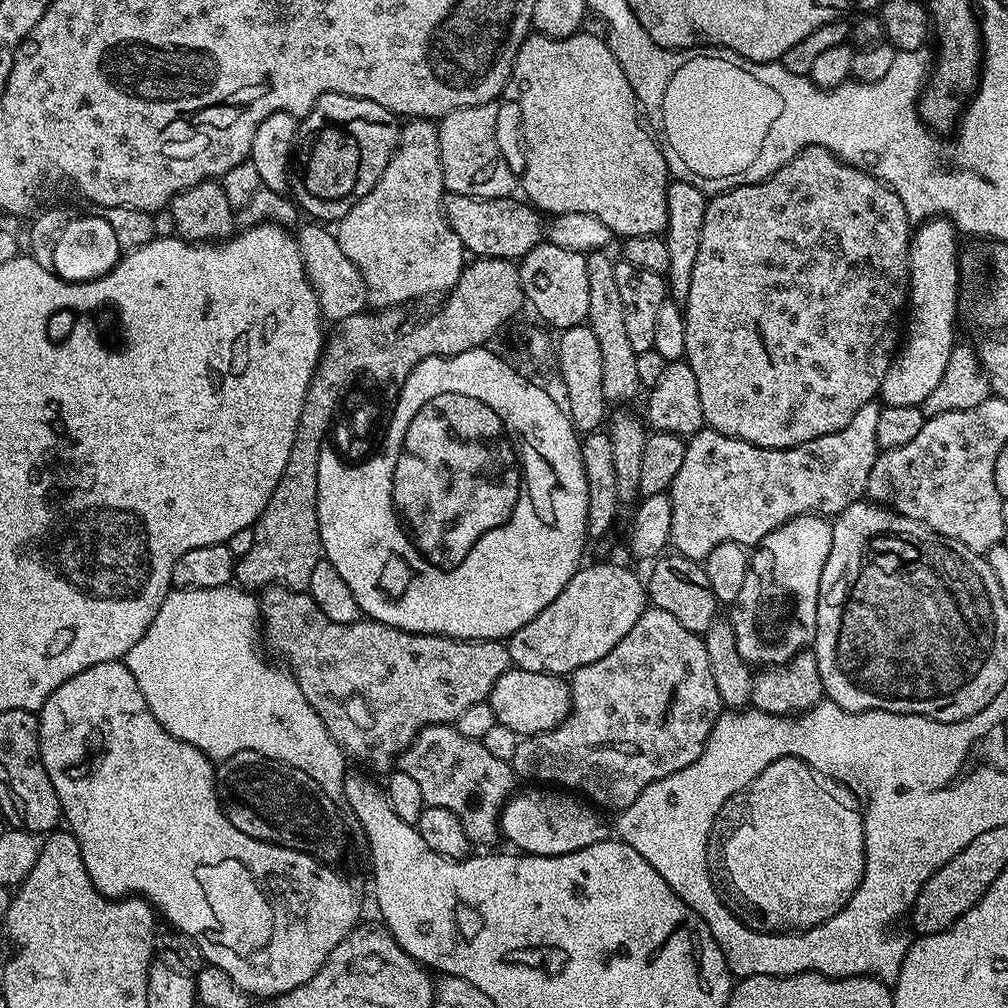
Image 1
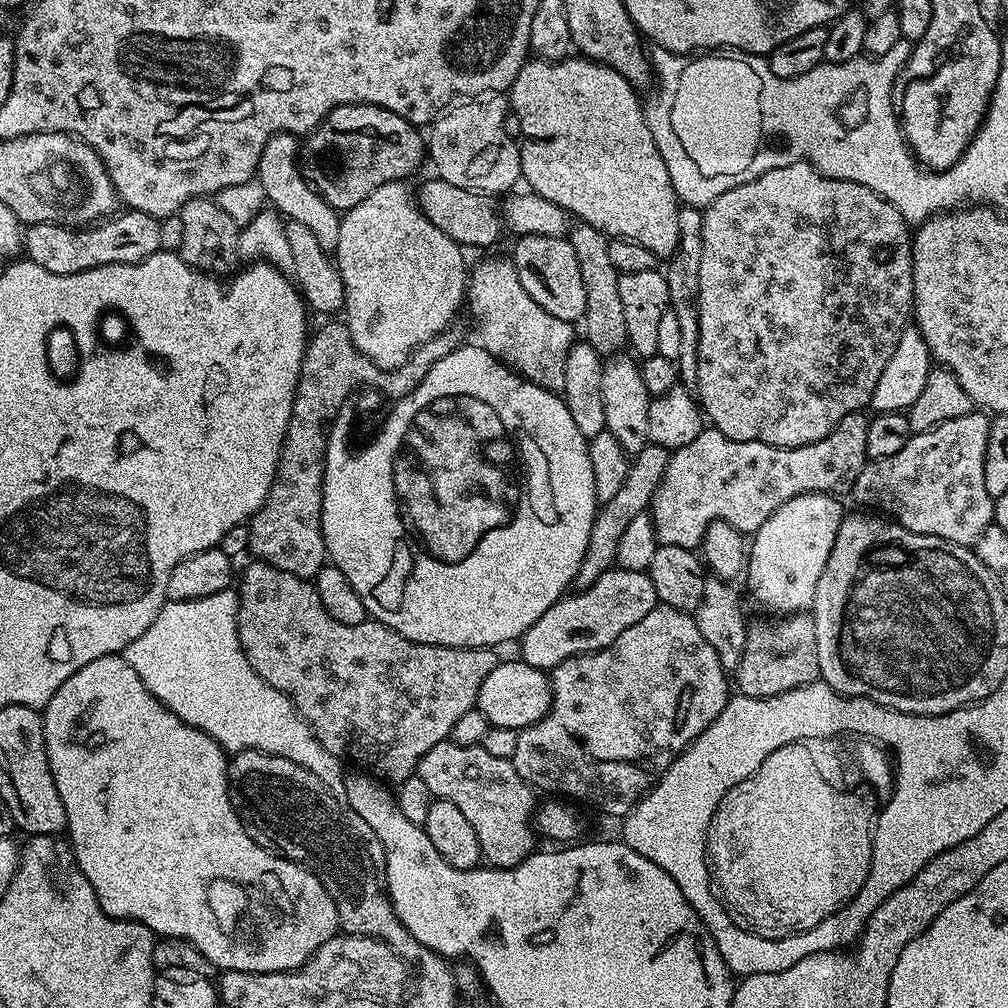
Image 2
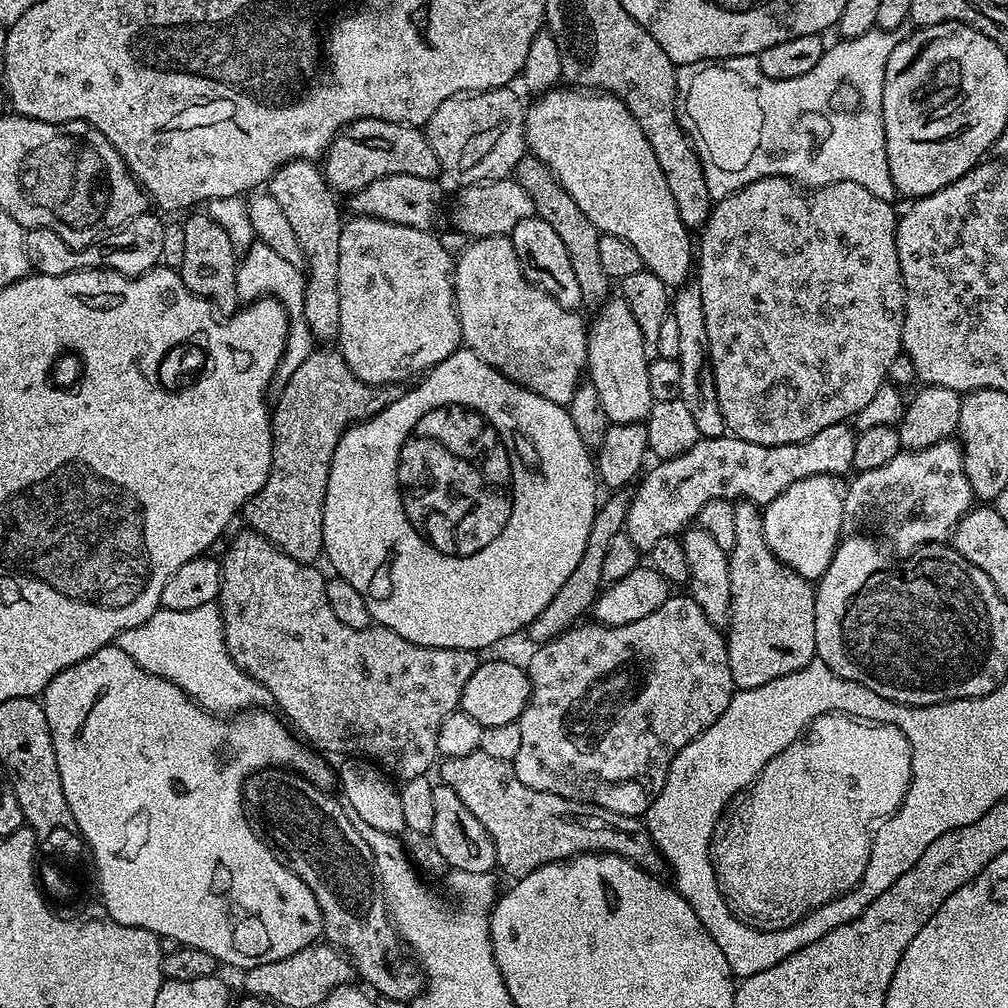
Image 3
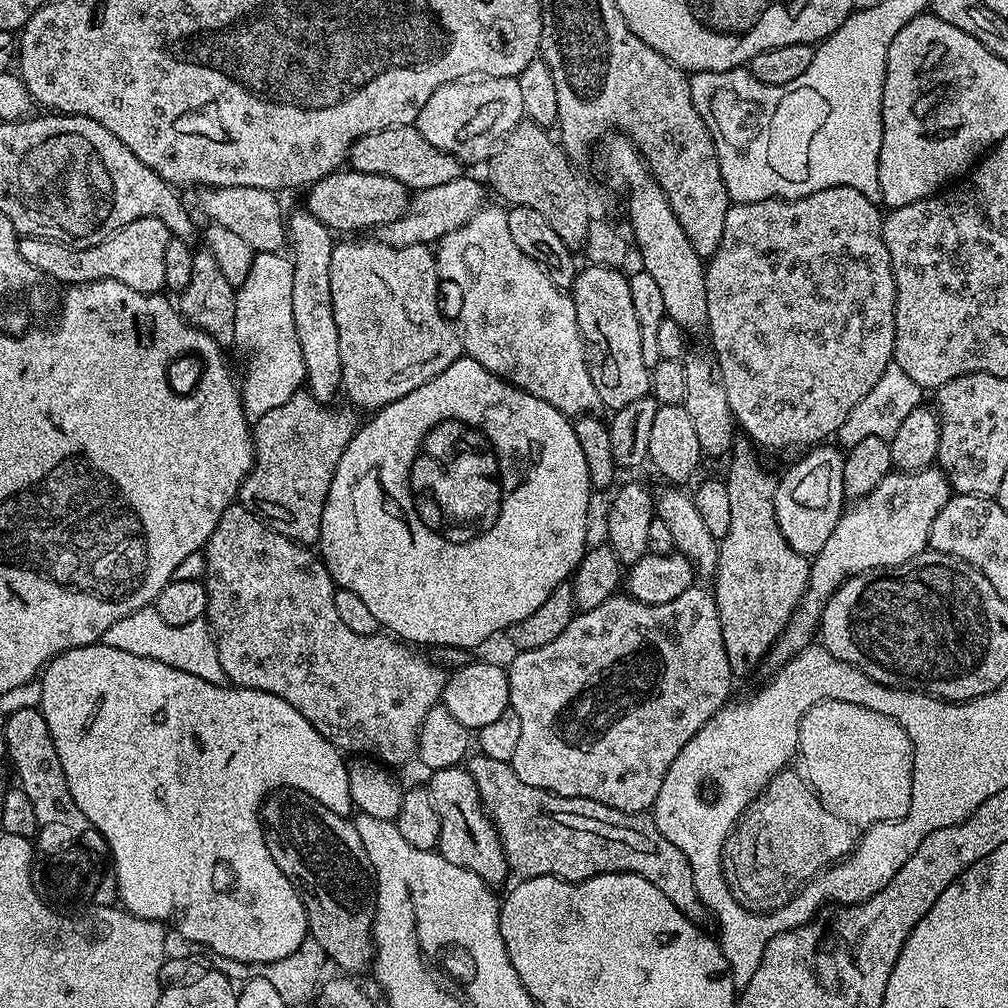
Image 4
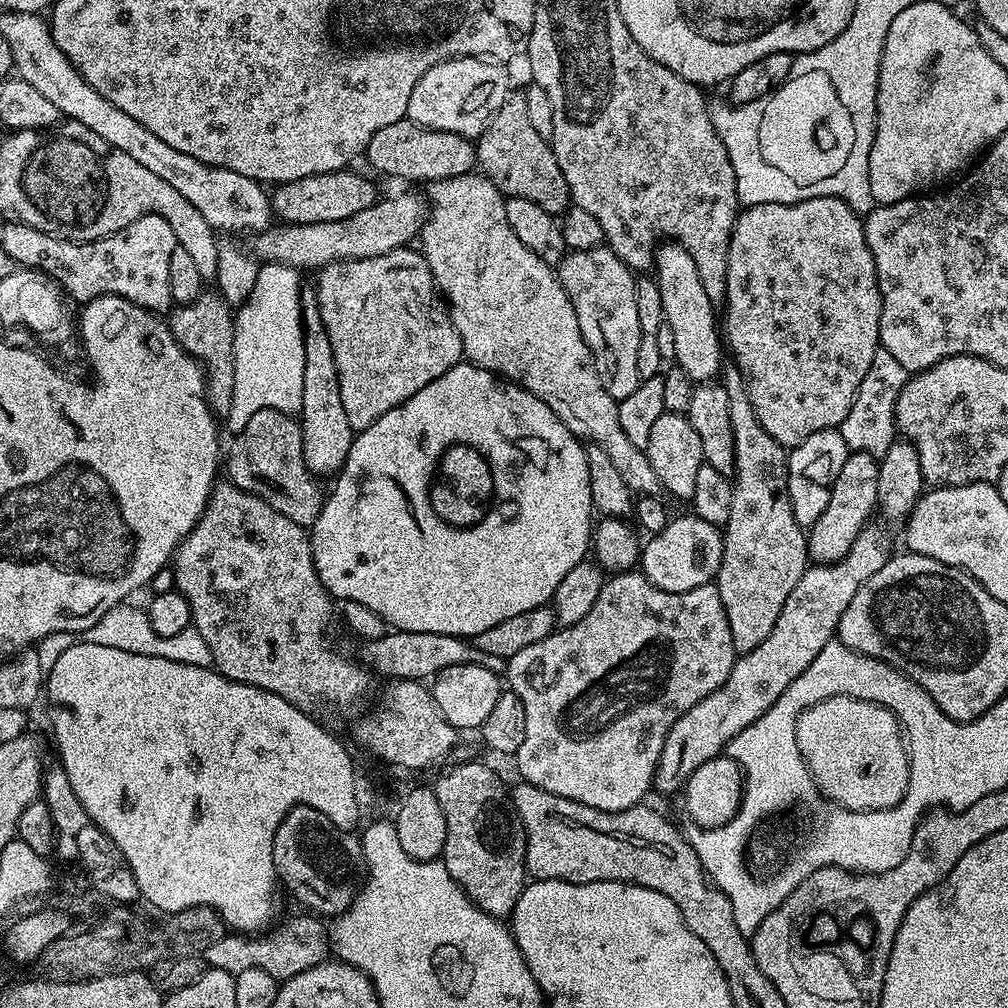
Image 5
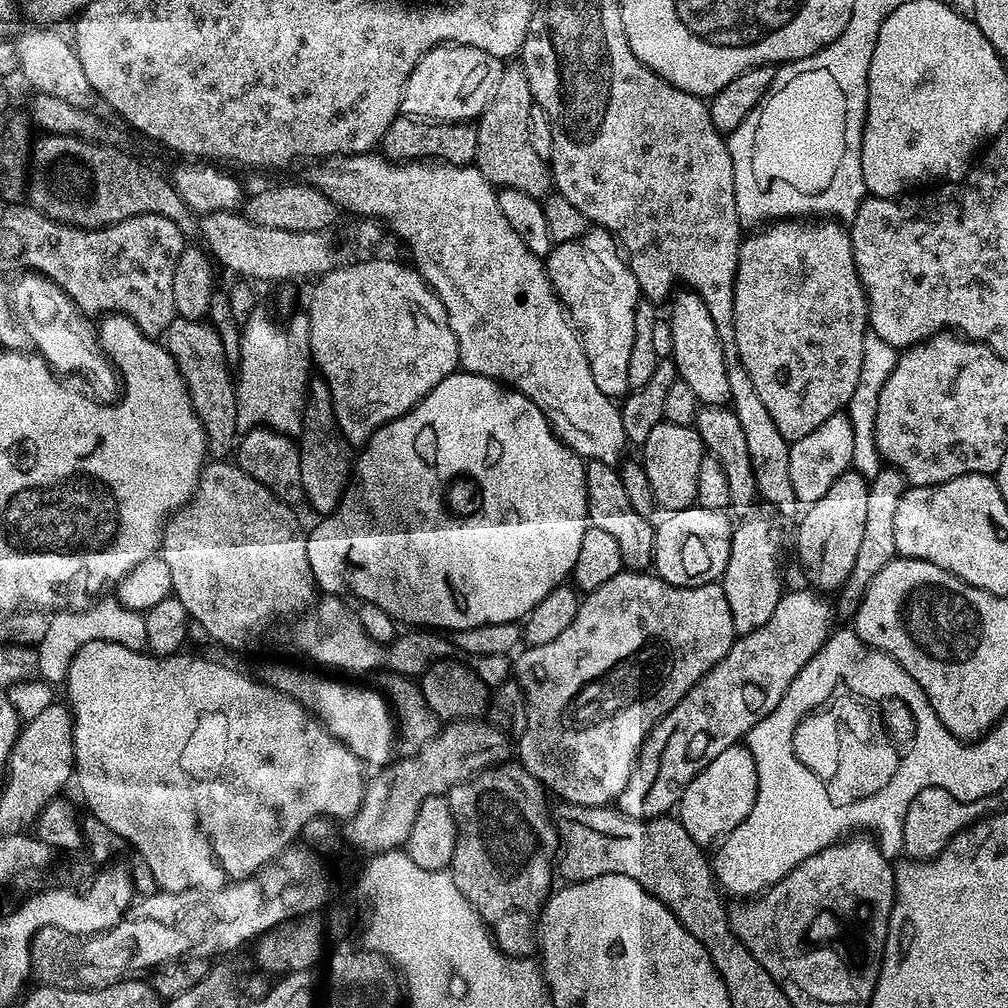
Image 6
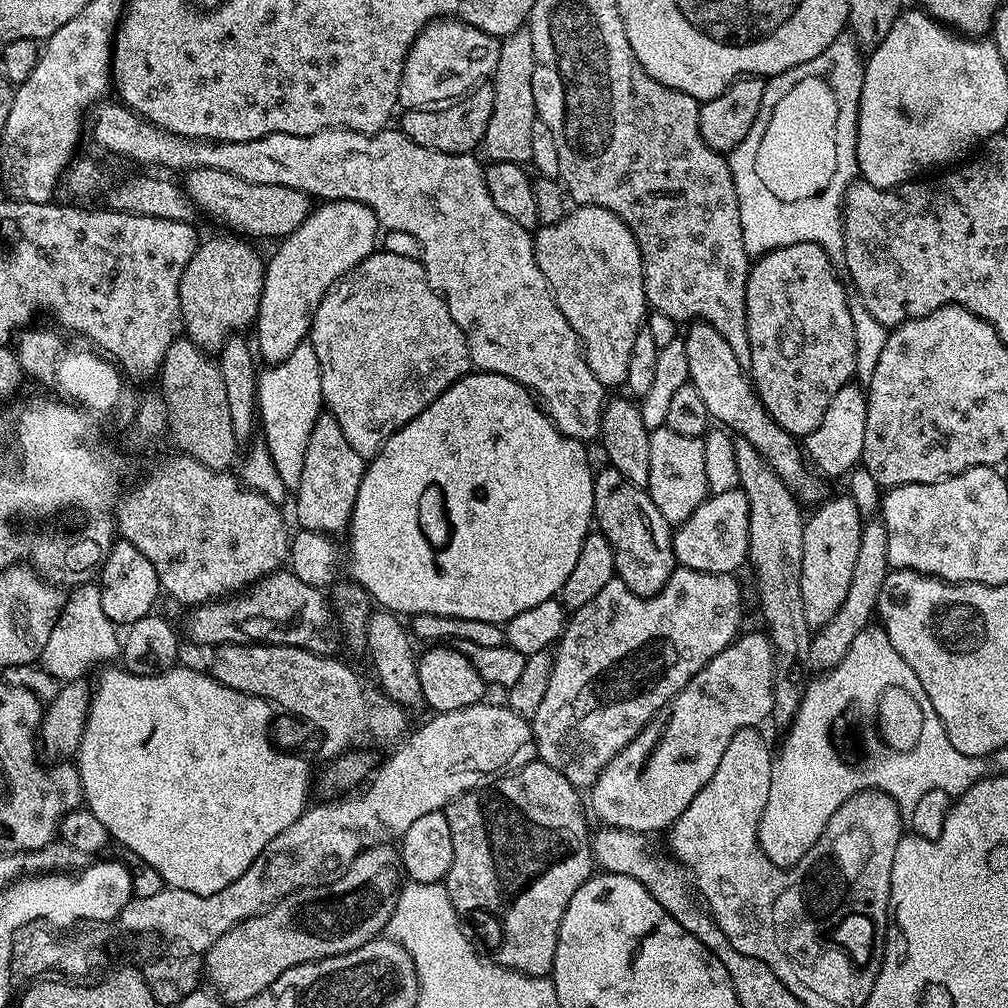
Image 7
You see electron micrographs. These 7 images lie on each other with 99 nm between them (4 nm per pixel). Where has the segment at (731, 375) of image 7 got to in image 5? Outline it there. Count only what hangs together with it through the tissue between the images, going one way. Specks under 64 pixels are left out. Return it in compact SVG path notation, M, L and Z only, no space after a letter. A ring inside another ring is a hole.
M661 243L654 257L654 279L662 294L664 322L674 333L675 367L682 369L693 382L715 381L722 372L722 332L718 327L718 308L710 294L706 294L698 266L694 266L694 258L690 258L680 244Z

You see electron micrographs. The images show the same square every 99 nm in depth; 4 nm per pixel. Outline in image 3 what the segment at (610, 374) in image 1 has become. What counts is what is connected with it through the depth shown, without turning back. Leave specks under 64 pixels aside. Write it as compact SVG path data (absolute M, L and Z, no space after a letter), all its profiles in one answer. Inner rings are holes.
M525 155L517 165L514 176L520 181L526 194L530 194L536 207L536 215L550 222L550 227L558 233L558 238L562 238L562 246L566 246L566 254L570 254L570 266L574 266L574 278L578 278L578 290L582 290L583 307L588 307L589 310L599 308L610 296L610 279L606 270L602 270L602 261L598 254L598 242L602 233L594 226L594 222L590 222L590 218L586 218L586 214L582 214L582 210L578 210L574 198L566 194L564 187L557 182L556 175L535 156Z

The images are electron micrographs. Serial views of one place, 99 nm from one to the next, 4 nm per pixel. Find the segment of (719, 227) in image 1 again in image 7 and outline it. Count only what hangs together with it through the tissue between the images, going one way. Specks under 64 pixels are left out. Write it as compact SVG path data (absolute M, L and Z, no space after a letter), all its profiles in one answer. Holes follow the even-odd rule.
M810 242L768 252L748 269L746 330L750 334L750 379L772 421L797 438L807 438L816 429L834 394L853 383L856 376L856 331L848 305L850 292L845 281L836 276L837 269L832 267L826 250Z

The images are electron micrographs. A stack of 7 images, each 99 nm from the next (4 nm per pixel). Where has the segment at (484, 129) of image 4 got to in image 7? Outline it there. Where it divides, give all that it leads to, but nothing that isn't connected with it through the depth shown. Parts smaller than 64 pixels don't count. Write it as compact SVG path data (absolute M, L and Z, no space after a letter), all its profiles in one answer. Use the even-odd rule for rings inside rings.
M441 18L432 20L414 38L404 59L402 82L400 83L400 104L408 110L423 110L429 106L440 106L445 102L455 101L457 98L469 93L477 84L483 84L491 77L496 68L498 54L500 53L500 40L495 36L486 34L469 24L463 24L455 18Z

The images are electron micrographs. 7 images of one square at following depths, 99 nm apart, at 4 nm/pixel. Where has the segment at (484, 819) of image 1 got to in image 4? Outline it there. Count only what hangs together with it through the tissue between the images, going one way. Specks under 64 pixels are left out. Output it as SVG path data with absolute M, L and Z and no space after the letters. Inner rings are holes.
M476 754L467 761L466 767L478 786L481 802L492 817L492 825L500 835L508 870L513 877L529 880L556 876L575 882L611 872L638 874L654 882L682 914L691 920L703 921L706 909L694 888L690 862L686 854L658 830L651 815L623 812L608 808L602 802L555 796L553 792L526 786L506 760Z

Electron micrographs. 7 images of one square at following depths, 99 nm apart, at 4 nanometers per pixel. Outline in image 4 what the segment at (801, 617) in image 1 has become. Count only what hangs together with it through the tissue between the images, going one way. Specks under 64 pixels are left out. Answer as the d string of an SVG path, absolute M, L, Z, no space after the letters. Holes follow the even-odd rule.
M824 442L819 446L812 446L803 453L801 460L796 460L788 468L788 473L779 477L774 498L774 510L778 518L778 530L782 530L782 538L790 542L798 554L809 558L816 556L822 546L826 546L826 538L834 534L834 526L840 520L840 514L846 508L846 497L842 486L842 466L844 452L839 447L831 448L831 443Z

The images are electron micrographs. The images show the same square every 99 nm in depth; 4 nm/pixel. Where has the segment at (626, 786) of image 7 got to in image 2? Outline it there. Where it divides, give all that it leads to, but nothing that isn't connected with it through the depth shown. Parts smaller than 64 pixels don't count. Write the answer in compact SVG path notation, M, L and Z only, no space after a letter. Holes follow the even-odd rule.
M974 410L965 416L958 418L950 418L946 422L942 422L938 426L934 426L925 432L918 432L912 435L906 442L906 446L902 446L902 450L898 450L898 454L890 454L889 456L878 456L869 459L863 470L858 474L858 478L852 483L850 496L853 496L860 504L865 504L865 509L875 510L877 513L883 514L885 517L891 518L900 524L906 530L910 530L914 534L926 534L927 536L937 536L938 538L946 538L955 544L963 544L965 546L975 545L977 538L988 529L988 525L994 520L994 497L986 490L986 446L988 445L988 426L990 420L983 411Z

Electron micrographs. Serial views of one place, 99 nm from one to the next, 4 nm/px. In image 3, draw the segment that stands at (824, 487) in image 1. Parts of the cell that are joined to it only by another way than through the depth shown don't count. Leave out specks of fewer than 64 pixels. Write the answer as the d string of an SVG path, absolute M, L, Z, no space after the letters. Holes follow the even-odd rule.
M847 423L826 426L826 430L818 430L814 438L806 438L806 442L794 442L786 446L758 446L731 434L701 438L694 446L690 446L690 450L686 450L686 454L660 460L652 469L649 467L643 473L642 479L635 485L636 493L631 493L628 502L624 531L628 533L630 542L634 542L637 550L646 554L652 549L654 542L661 538L683 533L684 529L699 517L702 506L706 506L706 502L711 500L731 500L767 506L774 498L778 498L778 494L782 494L782 490L794 486L794 482L802 478L818 474L843 477L844 472L853 471L854 444L857 437L857 433L848 427Z

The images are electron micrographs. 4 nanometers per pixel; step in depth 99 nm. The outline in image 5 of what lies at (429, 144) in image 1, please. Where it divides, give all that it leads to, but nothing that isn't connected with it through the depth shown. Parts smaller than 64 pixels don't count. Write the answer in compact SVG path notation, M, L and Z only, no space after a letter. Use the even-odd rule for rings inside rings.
M405 246L385 256L339 260L319 269L317 276L320 277L314 281L322 326L326 326L330 346L334 349L334 366L338 366L338 390L342 394L342 407L346 410L346 418L353 433L366 430L378 422L386 410L406 402L418 394L422 386L434 382L434 378L442 378L442 374L461 363L464 356L462 338L452 325L451 315L438 295L432 271L423 255L412 250Z

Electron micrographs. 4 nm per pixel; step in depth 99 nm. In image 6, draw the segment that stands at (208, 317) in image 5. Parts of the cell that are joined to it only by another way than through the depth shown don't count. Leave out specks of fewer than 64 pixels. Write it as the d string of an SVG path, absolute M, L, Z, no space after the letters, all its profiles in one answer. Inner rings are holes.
M177 318L162 333L164 349L174 358L174 362L188 391L192 409L203 425L206 448L213 457L224 458L233 451L238 436L236 427L236 385L234 372L226 358L222 338L211 323L204 320L185 320Z

